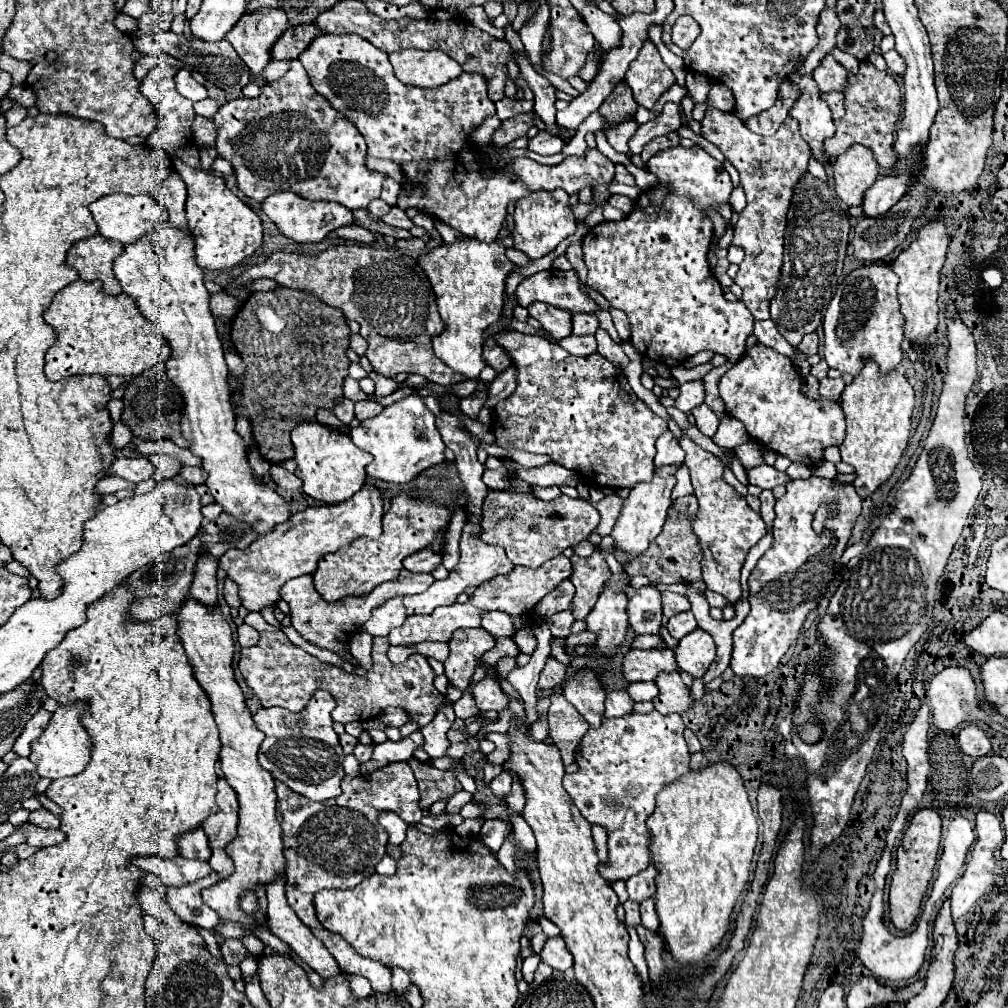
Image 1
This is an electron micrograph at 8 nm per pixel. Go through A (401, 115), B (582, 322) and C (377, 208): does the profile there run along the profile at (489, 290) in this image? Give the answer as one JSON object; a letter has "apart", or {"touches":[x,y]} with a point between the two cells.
{"A":{"touches":[481,240]},"B":"apart","C":"apart"}

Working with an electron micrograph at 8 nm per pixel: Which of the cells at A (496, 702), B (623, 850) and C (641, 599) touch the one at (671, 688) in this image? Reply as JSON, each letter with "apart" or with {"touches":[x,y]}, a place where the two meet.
{"A":"apart","B":{"touches":[667,713]},"C":"apart"}

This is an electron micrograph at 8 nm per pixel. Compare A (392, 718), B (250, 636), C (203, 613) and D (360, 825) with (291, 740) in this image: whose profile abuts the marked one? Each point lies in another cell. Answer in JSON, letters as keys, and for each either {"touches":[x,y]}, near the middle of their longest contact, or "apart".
{"A":"apart","B":"apart","C":{"touches":[259,749]},"D":{"touches":[306,796]}}

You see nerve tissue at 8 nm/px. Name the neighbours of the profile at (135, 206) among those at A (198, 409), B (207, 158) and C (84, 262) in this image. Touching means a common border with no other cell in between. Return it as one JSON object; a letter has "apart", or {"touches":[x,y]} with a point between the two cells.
{"A":{"touches":[147,233]},"B":"apart","C":{"touches":[110,239]}}

